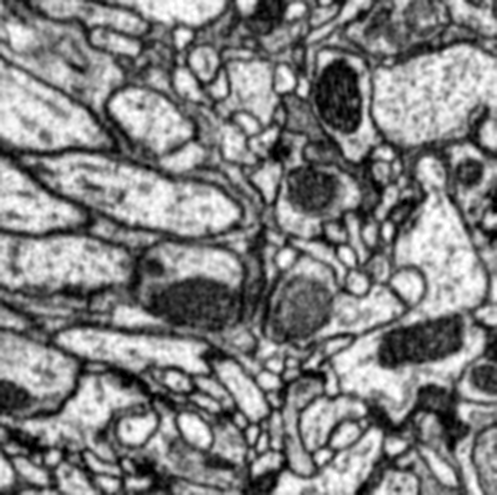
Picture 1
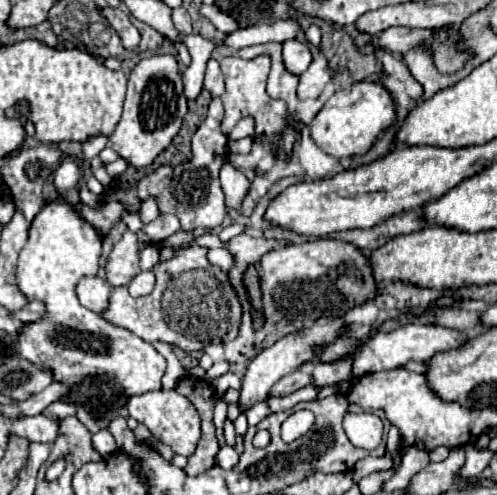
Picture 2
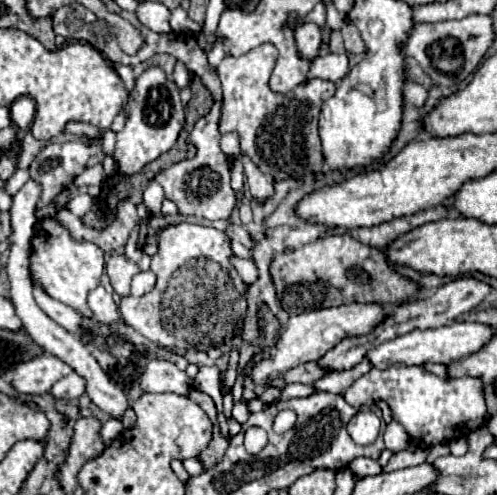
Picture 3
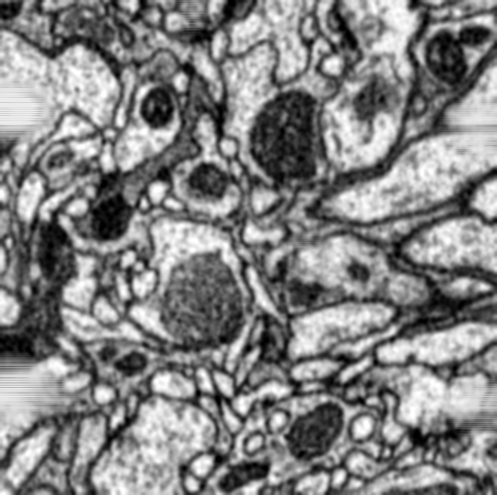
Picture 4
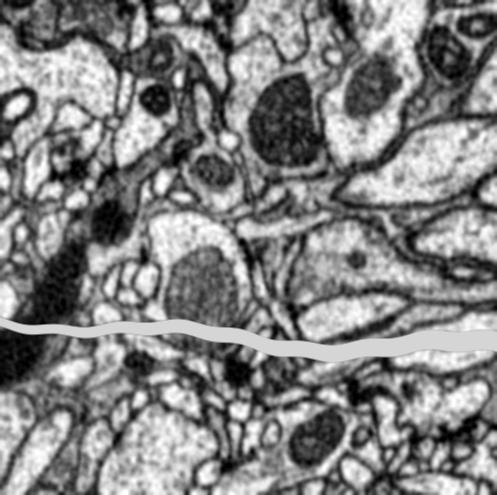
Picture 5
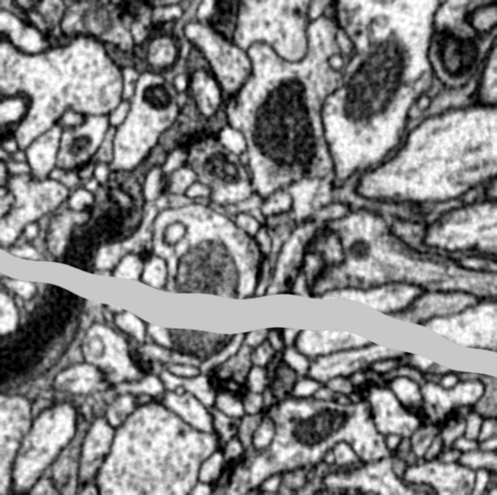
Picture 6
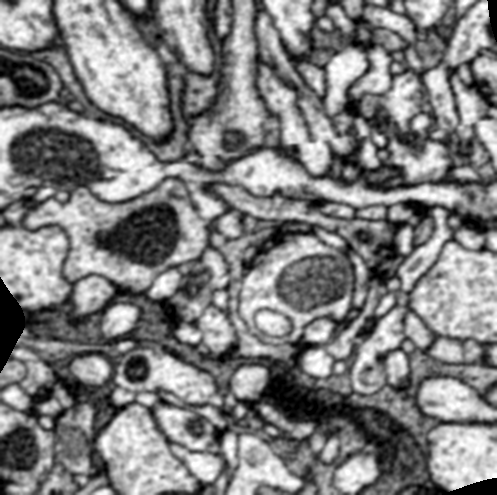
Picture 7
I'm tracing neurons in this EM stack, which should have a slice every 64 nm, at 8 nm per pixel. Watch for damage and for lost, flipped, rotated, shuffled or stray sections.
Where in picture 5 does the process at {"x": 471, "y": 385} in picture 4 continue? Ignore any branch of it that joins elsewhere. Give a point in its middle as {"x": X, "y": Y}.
{"x": 436, "y": 412}

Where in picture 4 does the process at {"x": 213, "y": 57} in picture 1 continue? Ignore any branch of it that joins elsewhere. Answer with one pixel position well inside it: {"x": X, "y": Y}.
{"x": 309, "y": 30}

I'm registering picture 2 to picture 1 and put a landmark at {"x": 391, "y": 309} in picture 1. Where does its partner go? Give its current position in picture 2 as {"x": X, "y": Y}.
{"x": 105, "y": 309}

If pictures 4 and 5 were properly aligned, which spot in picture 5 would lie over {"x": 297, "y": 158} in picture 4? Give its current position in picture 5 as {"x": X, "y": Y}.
{"x": 297, "y": 145}

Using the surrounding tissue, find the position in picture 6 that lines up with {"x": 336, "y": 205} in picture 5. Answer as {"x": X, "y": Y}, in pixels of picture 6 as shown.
{"x": 340, "y": 204}

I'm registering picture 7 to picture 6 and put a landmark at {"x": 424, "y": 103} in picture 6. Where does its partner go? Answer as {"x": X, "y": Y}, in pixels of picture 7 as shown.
{"x": 77, "y": 105}

